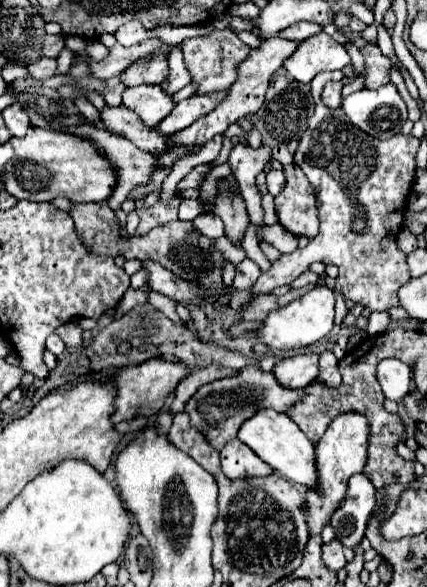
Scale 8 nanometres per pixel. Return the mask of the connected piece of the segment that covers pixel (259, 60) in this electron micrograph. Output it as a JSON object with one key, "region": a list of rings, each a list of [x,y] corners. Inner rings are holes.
{"region":[[[275,36],[275,38],[265,40],[265,42],[259,46],[259,50],[251,50],[251,54],[241,62],[241,66],[239,66],[239,78],[237,78],[237,82],[227,90],[227,92],[229,92],[227,98],[225,98],[211,114],[207,114],[205,118],[199,118],[199,120],[197,120],[195,124],[191,124],[187,130],[181,130],[181,132],[177,132],[177,134],[171,136],[173,146],[169,148],[169,152],[159,154],[163,166],[157,168],[157,172],[153,174],[153,178],[151,178],[149,184],[137,186],[137,188],[129,194],[129,198],[135,200],[135,198],[141,198],[141,196],[147,196],[151,190],[159,188],[161,182],[167,178],[167,174],[171,172],[173,160],[177,160],[179,156],[189,156],[189,154],[193,154],[197,146],[205,144],[207,140],[211,140],[211,138],[217,136],[217,134],[223,134],[223,132],[225,132],[233,122],[237,122],[239,118],[245,118],[245,116],[249,116],[249,114],[255,114],[255,112],[261,108],[261,104],[263,104],[263,98],[265,98],[267,88],[269,88],[271,76],[273,76],[273,74],[283,66],[283,62],[297,50],[297,46],[299,46],[299,42],[291,42],[291,40],[285,40],[285,38]]]}

